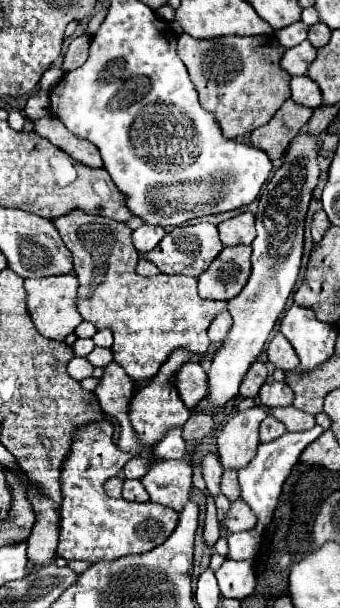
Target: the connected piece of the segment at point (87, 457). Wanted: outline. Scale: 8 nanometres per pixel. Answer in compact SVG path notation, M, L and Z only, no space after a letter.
M107 419L101 422L91 422L73 434L71 456L67 456L67 464L63 464L63 504L61 504L61 524L59 524L59 546L57 556L65 560L87 560L87 562L99 562L99 560L115 560L129 554L143 554L153 550L155 546L163 544L171 532L177 526L177 512L155 504L155 502L127 502L123 498L111 498L103 490L103 482L107 478L116 476L129 462L129 458L135 454L125 454L113 442L114 426Z

